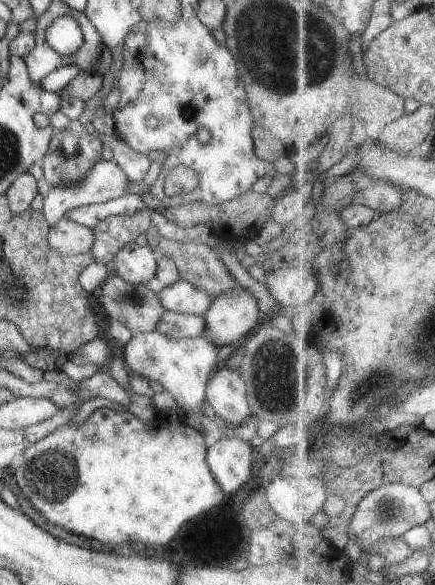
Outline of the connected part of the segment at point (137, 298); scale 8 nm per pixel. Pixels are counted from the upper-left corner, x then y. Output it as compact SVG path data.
M109 273L107 278L101 283L97 290L96 301L102 305L104 313L108 317L124 324L124 327L130 331L131 335L154 330L154 326L164 311L158 303L157 293L152 292L144 284L132 285L121 280L114 273Z

